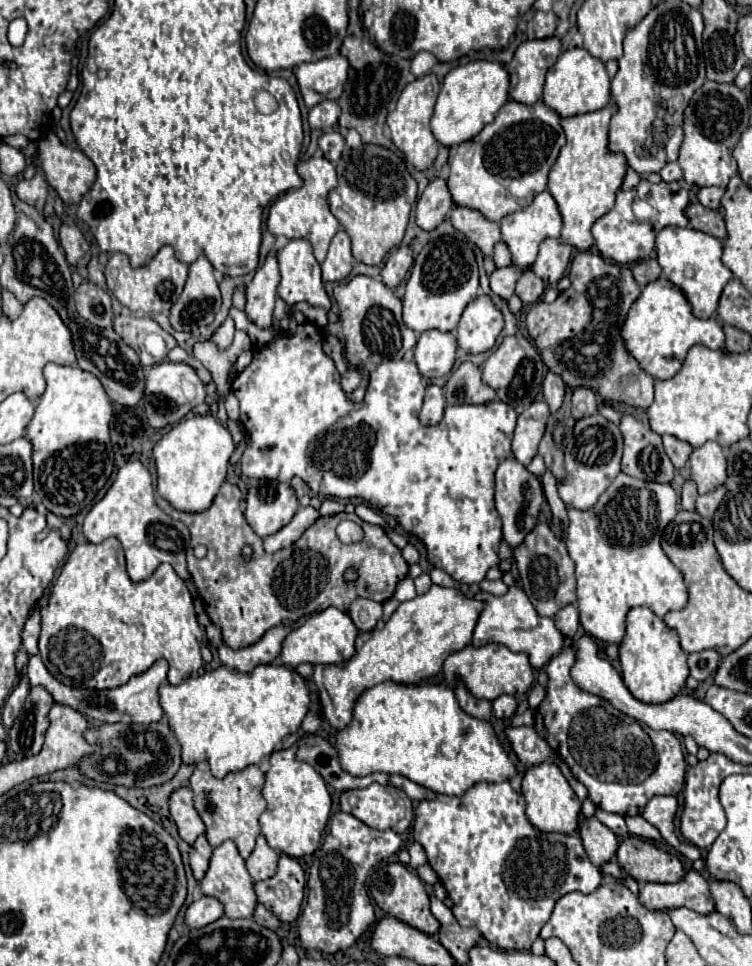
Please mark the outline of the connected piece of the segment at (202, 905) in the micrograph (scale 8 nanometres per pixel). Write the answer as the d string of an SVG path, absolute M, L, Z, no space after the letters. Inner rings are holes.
M202 897L186 909L186 923L192 929L202 929L204 925L210 925L212 921L220 919L222 915L224 915L224 911L222 911L220 901L216 901L214 897Z

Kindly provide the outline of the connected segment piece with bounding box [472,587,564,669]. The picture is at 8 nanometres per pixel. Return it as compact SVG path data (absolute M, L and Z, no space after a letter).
M510 587L506 595L494 597L484 591L476 591L472 599L482 601L484 609L478 617L478 623L474 627L472 635L472 647L476 645L488 645L488 643L500 643L506 645L514 653L526 653L530 659L530 665L534 669L544 667L564 645L562 633L554 627L554 621L550 617L540 617L532 603L528 601L526 593L518 587Z

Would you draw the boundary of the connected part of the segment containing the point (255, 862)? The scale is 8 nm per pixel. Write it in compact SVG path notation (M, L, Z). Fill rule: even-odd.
M260 835L252 855L246 859L246 867L248 867L248 871L250 871L254 881L264 881L264 879L268 879L268 877L272 877L276 873L278 859L280 859L278 851L274 851L266 843L264 835Z

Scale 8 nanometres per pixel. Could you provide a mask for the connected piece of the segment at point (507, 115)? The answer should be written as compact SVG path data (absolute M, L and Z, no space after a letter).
M508 101L478 137L458 145L446 181L454 205L476 209L488 221L500 221L528 207L546 189L548 173L564 143L566 137L560 127L560 117L550 107L542 101L534 105Z

